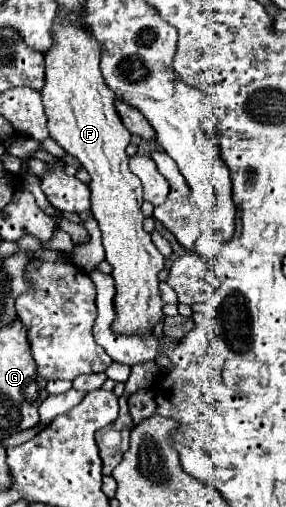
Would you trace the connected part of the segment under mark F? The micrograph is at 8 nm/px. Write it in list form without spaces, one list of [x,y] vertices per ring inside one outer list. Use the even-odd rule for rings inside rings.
[[[57,21],[55,25],[55,47],[45,53],[45,85],[39,91],[45,107],[47,117],[47,129],[51,133],[51,139],[55,139],[69,155],[77,157],[83,169],[91,175],[91,213],[99,223],[101,235],[103,235],[103,247],[105,247],[105,259],[113,267],[113,279],[117,285],[115,295],[115,311],[117,317],[113,321],[113,329],[119,333],[147,333],[153,331],[155,323],[163,317],[163,301],[159,297],[159,281],[157,273],[163,269],[165,257],[157,251],[157,247],[151,241],[151,235],[143,231],[143,215],[141,215],[141,203],[143,203],[143,187],[137,175],[129,169],[129,155],[125,153],[125,147],[131,141],[131,133],[123,125],[117,109],[115,109],[115,93],[105,85],[101,71],[99,71],[99,55],[101,47],[91,39],[91,33],[85,27],[73,27],[65,21]]]

